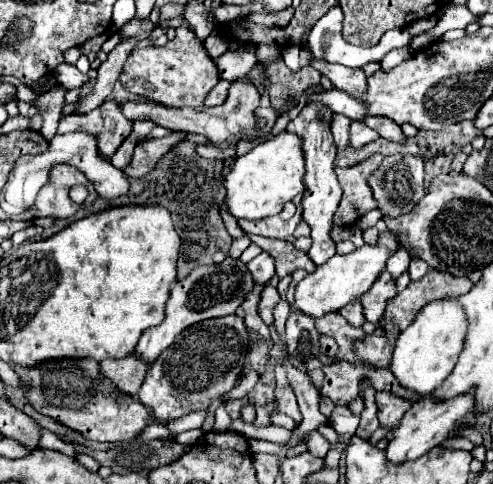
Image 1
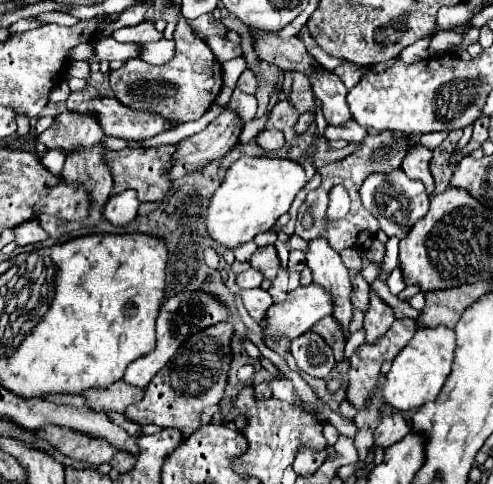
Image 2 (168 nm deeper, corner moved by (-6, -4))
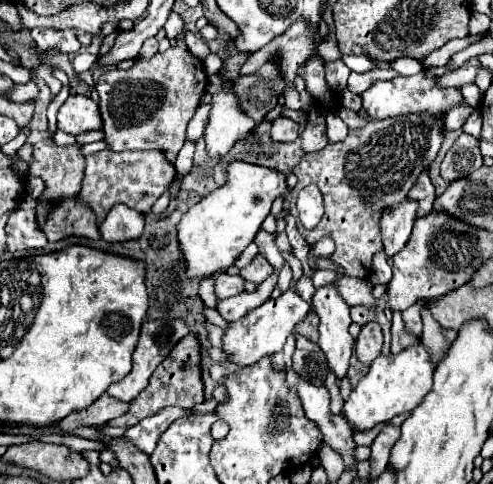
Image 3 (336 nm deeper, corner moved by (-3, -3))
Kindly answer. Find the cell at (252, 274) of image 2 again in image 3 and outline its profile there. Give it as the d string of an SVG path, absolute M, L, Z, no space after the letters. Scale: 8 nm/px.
M221 273L215 281L215 293L219 299L227 299L233 295L239 295L241 291L245 291L245 281L241 279L241 275L227 275Z

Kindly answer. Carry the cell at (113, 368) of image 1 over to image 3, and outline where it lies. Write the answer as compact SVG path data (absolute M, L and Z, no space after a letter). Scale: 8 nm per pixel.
M103 393L93 405L89 405L87 409L83 411L73 411L71 415L67 415L61 425L63 429L75 429L75 427L81 427L81 425L95 425L95 427L101 427L105 425L107 421L127 413L129 409L129 403L123 403L115 397L111 397L109 393Z

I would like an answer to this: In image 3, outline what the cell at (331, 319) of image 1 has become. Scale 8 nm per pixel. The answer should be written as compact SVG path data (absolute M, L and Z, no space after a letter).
M311 311L311 315L307 315L307 321L305 323L299 323L299 335L303 335L303 337L309 337L311 341L319 341L319 317L317 317L317 313L313 313Z

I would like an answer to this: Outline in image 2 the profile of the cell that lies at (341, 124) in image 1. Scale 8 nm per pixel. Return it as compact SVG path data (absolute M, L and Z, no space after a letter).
M316 64L316 68L318 72L314 72L314 76L308 76L308 80L310 80L314 96L322 104L322 114L326 122L334 126L346 124L352 118L348 110L348 102L346 102L346 94L348 94L346 86L332 70L322 68L320 64Z

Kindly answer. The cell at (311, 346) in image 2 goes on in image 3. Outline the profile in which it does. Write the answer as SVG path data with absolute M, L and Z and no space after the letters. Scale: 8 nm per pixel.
M301 335L297 337L293 365L295 365L295 371L299 371L299 375L303 375L309 383L315 383L315 385L325 383L325 375L329 371L329 365L325 363L325 359L327 357L319 349L319 345L311 343Z

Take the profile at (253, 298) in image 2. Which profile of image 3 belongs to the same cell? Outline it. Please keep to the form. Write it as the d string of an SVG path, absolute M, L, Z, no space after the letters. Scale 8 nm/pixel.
M271 275L269 279L265 279L265 281L257 287L257 291L253 291L253 293L243 291L243 293L231 297L231 299L223 299L223 301L217 305L217 311L223 315L223 319L227 319L227 321L233 323L233 321L241 319L243 315L247 315L251 309L255 309L255 307L259 307L261 303L265 303L265 301L271 297L271 293L273 293L275 283L277 283L277 275Z

